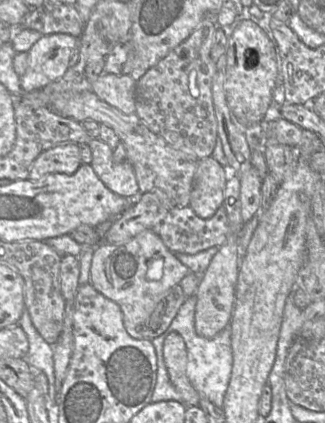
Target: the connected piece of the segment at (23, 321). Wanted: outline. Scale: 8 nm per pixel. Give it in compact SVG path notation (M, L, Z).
M27 311L23 312L18 325L25 332L29 342L29 349L24 357L24 360L30 368L36 368L37 370L43 372L47 377L51 390L48 392L46 402L53 404L55 401L52 399L52 392L53 389L56 389L56 387L52 346L48 344L37 332Z

